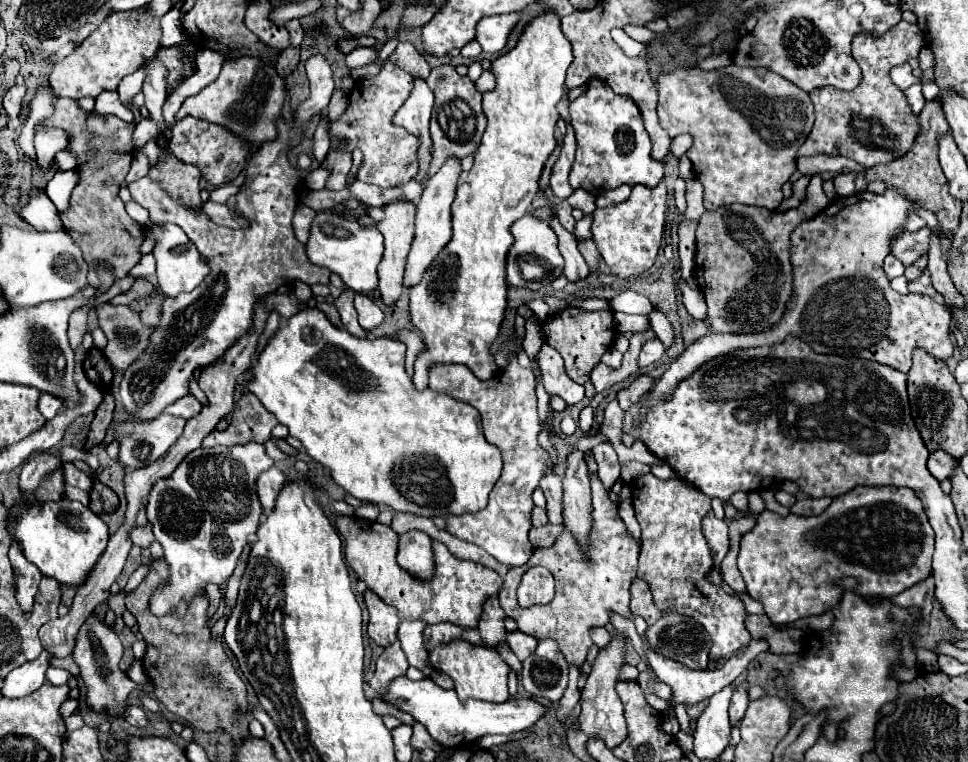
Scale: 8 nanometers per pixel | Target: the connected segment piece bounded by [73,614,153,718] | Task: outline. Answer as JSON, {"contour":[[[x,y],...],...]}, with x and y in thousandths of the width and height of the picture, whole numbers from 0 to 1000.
{"contour":[[[94,806],[92,814],[84,822],[84,827],[80,832],[80,845],[77,845],[77,853],[75,853],[75,864],[77,864],[77,869],[84,877],[82,890],[88,895],[88,916],[90,916],[90,924],[96,932],[106,932],[108,929],[119,942],[125,942],[127,940],[129,919],[131,919],[131,913],[133,913],[135,906],[146,903],[152,911],[158,908],[158,898],[144,900],[137,892],[133,892],[133,887],[129,882],[123,879],[121,871],[123,871],[125,861],[127,861],[127,848],[125,848],[123,835],[117,827],[113,827],[108,822],[108,816],[104,816],[98,806]]]}

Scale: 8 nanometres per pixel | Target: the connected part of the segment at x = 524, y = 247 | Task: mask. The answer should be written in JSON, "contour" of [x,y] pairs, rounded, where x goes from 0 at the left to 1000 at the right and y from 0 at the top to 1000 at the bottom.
{"contour":[[[542,281],[540,286],[536,286],[528,297],[528,302],[530,302],[530,310],[532,310],[532,320],[528,323],[526,336],[524,336],[524,373],[526,375],[542,375],[544,373],[544,367],[538,362],[538,349],[536,349],[536,344],[540,339],[546,339],[549,344],[553,344],[553,341],[559,339],[559,346],[563,346],[563,365],[557,367],[559,373],[567,373],[569,367],[573,367],[575,362],[582,360],[584,341],[582,341],[582,336],[580,336],[580,331],[575,325],[575,310],[573,310],[571,299],[567,297],[567,291],[557,289],[551,281]]]}

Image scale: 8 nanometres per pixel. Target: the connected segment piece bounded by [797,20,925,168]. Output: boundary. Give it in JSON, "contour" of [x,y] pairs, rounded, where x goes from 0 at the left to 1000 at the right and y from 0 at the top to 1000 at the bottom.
{"contour":[[[935,26],[925,31],[910,50],[885,45],[881,50],[881,76],[892,92],[892,105],[879,121],[852,113],[836,123],[842,136],[842,165],[825,194],[823,205],[875,205],[885,210],[887,215],[894,215],[896,220],[904,215],[918,215],[935,205],[941,197],[951,165],[949,152],[943,150],[941,139],[937,136],[935,121],[920,108],[918,92],[925,84],[937,81],[939,73],[947,76],[954,58],[956,52],[949,34],[939,31]]]}

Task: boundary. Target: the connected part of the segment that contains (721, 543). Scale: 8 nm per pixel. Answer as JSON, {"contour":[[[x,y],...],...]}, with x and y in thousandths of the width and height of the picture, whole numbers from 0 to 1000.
{"contour":[[[732,672],[726,682],[726,701],[730,706],[730,714],[735,719],[735,730],[737,730],[737,738],[739,738],[739,745],[743,753],[743,740],[745,740],[745,732],[749,732],[751,722],[753,722],[753,701],[751,701],[751,688],[747,682],[741,682],[737,672]]]}

